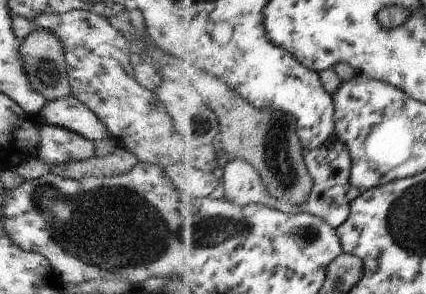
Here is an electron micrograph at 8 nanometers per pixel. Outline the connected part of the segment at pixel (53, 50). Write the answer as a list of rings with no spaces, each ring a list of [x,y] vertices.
[[[38,27],[21,41],[19,48],[28,80],[47,101],[71,95],[65,50],[51,30]]]

